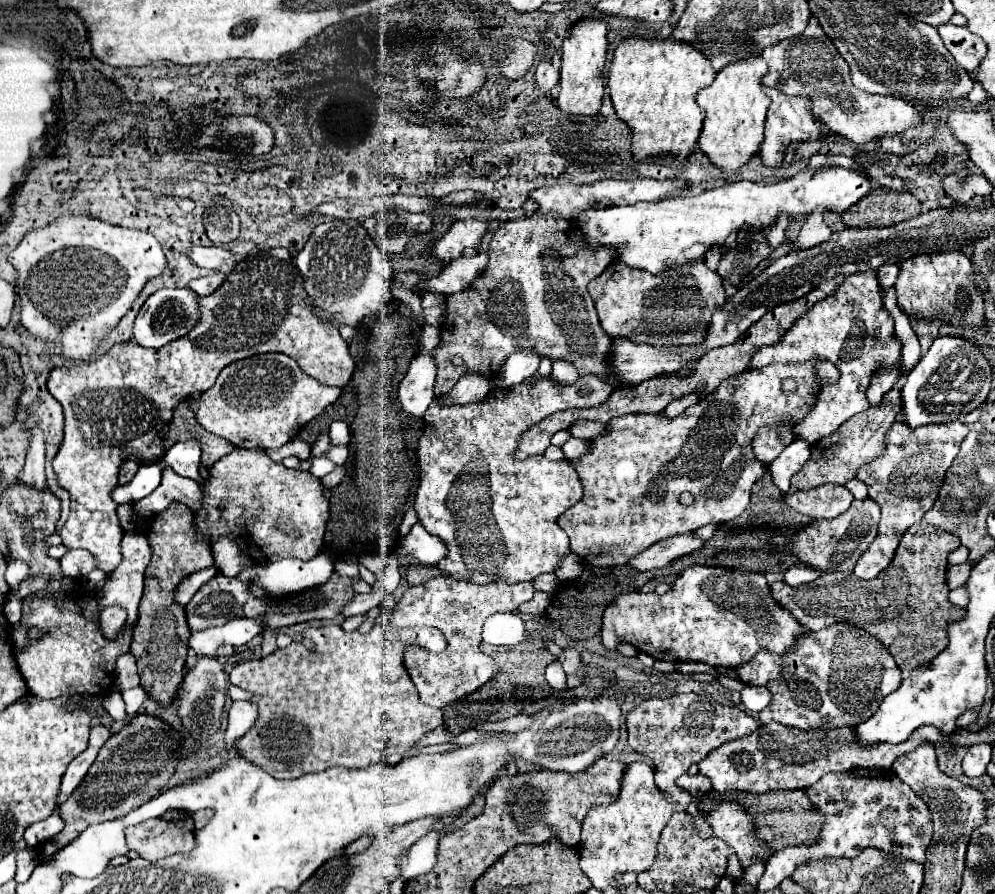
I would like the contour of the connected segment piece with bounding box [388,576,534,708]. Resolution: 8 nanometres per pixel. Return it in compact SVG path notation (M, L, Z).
M450 576L432 578L420 586L408 588L402 600L390 614L390 626L434 626L440 628L448 640L448 648L440 654L428 654L420 648L410 648L406 652L408 674L420 694L420 700L432 708L446 708L450 700L460 700L478 688L482 688L496 672L498 664L486 656L478 646L482 642L482 626L486 618L496 612L516 612L522 602L528 602L534 594L530 582L506 584L472 584L464 580L454 580Z

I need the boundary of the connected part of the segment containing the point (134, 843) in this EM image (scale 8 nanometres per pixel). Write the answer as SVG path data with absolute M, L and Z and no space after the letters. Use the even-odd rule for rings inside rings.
M166 812L164 818L142 822L126 830L130 850L154 862L178 852L190 852L194 846L194 822L186 812Z

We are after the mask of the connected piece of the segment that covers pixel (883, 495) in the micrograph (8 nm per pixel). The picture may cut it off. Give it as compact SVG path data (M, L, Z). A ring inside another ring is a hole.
M896 422L886 434L886 450L878 458L878 462L870 462L862 466L856 474L868 486L868 496L878 502L882 508L882 518L878 526L876 540L868 546L868 550L858 558L854 574L862 580L872 580L882 572L898 544L902 534L916 522L924 518L924 514L934 506L938 500L938 492L944 482L944 474L950 468L952 460L960 450L960 442L966 438L968 426L962 422L948 422L948 424L932 424L920 428L908 428L906 422Z

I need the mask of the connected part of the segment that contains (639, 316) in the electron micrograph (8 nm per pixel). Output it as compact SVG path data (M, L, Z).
M704 258L692 260L662 274L650 274L632 268L622 260L614 260L600 276L588 284L588 292L596 302L598 318L608 336L624 336L636 342L652 342L658 346L678 346L700 342L706 334L712 310L726 300L722 278L706 266Z

